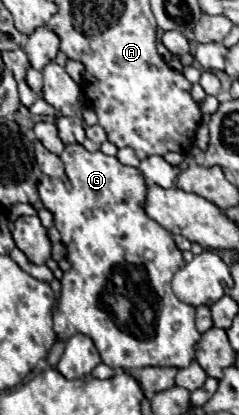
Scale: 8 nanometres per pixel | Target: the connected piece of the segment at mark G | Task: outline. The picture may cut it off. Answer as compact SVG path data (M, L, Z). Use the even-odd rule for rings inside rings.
M70 144L60 154L68 184L62 180L44 180L38 184L38 194L48 212L54 216L54 226L66 246L66 258L72 268L60 280L60 296L54 306L54 332L66 342L76 332L94 340L102 362L114 370L136 370L144 366L176 366L186 368L196 358L200 332L196 330L196 308L184 304L172 292L172 276L186 262L172 234L160 228L146 212L148 184L140 170L124 166L116 156L106 156L100 150L88 152L82 144Z

